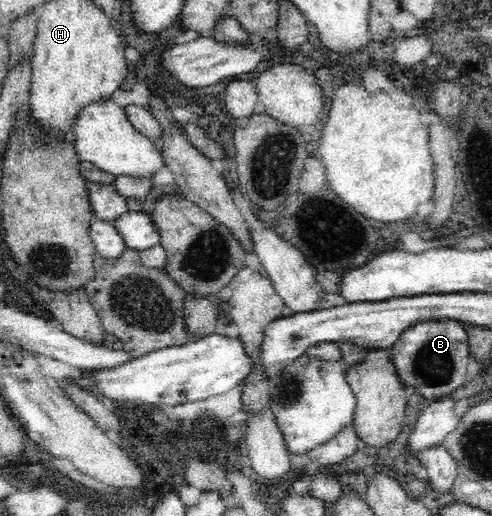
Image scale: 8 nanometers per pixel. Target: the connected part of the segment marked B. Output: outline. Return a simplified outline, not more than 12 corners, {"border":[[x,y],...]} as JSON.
{"border":[[422,319],[392,363],[424,400],[466,384],[467,324]]}

